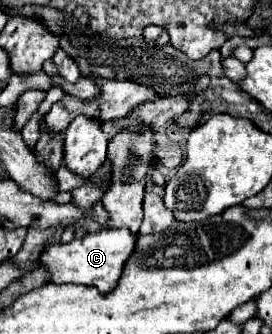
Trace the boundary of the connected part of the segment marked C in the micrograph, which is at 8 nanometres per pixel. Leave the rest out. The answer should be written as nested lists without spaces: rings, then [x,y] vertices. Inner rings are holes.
[[[103,228],[97,234],[87,234],[83,238],[73,238],[67,244],[51,244],[41,252],[39,264],[49,272],[51,284],[83,284],[95,286],[99,292],[107,294],[115,288],[127,256],[135,248],[135,236],[127,228]]]

